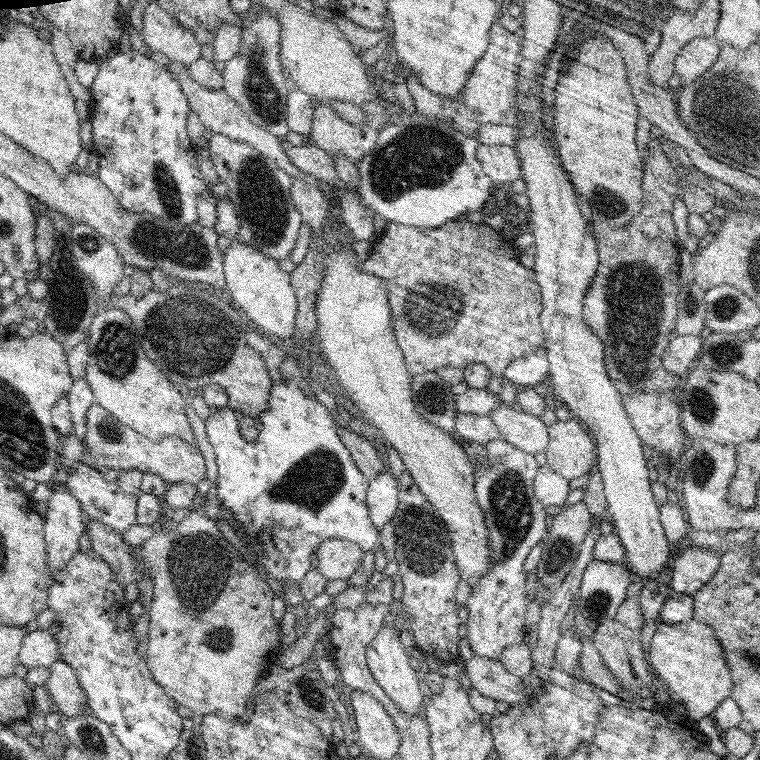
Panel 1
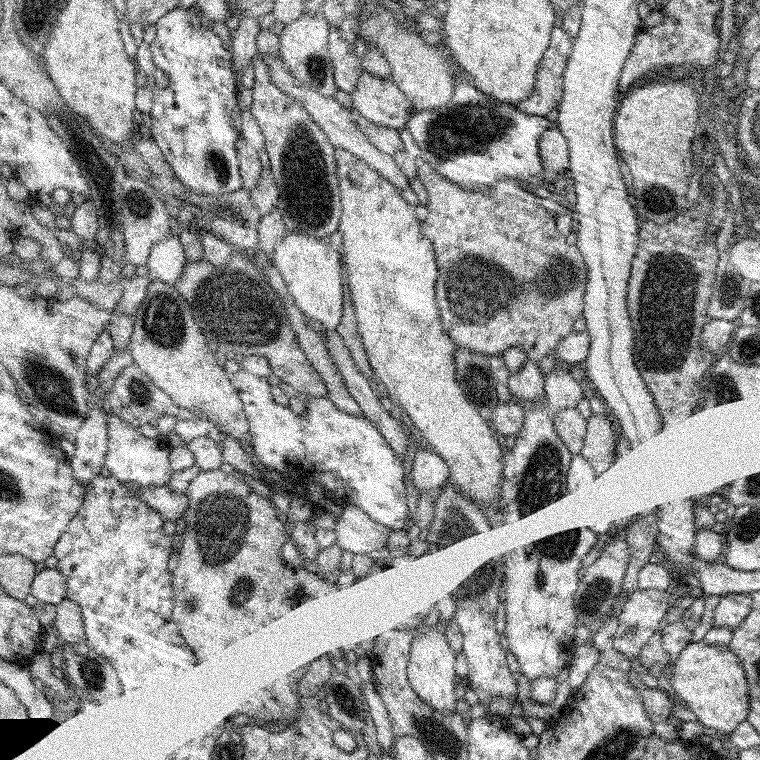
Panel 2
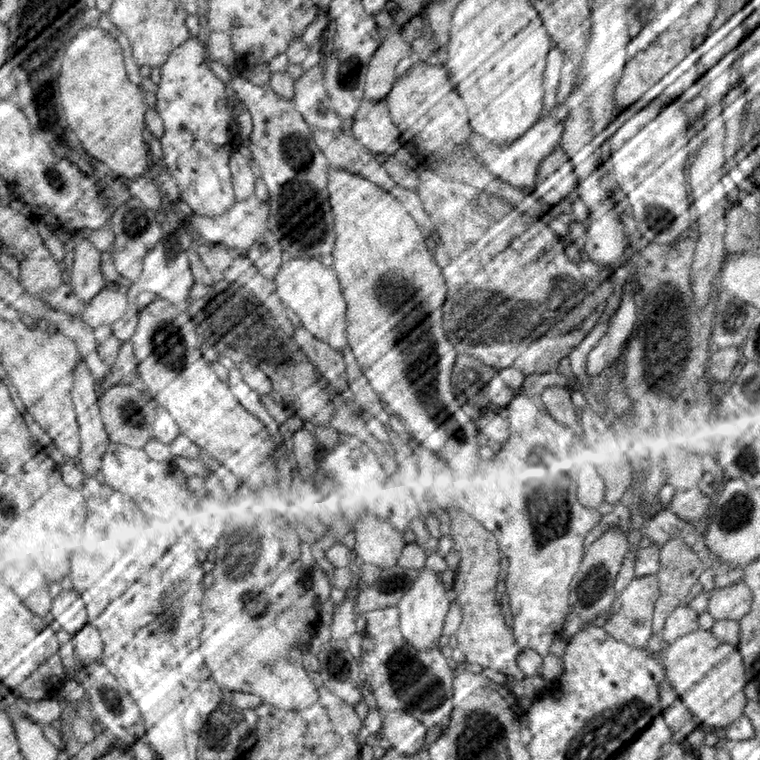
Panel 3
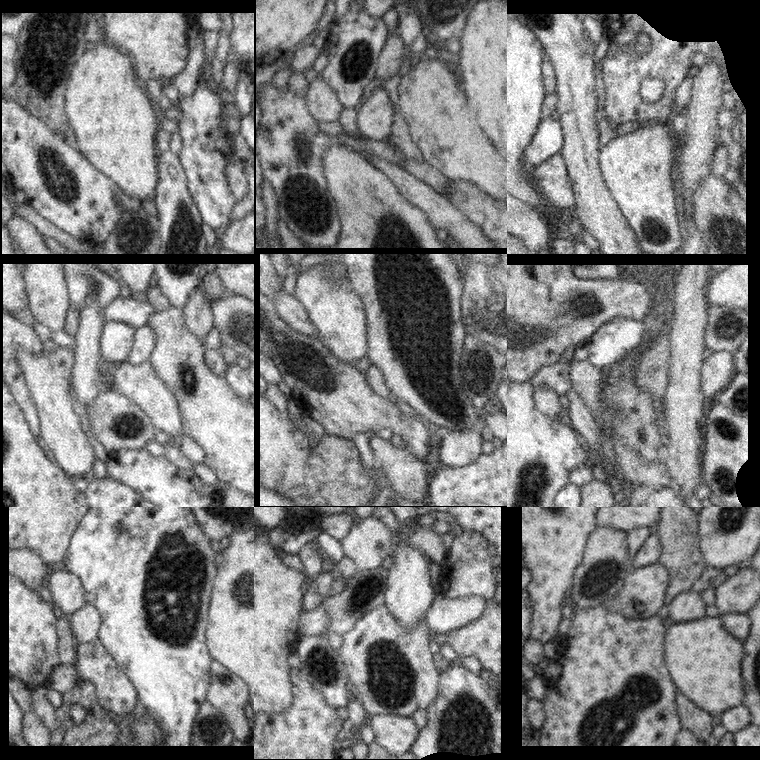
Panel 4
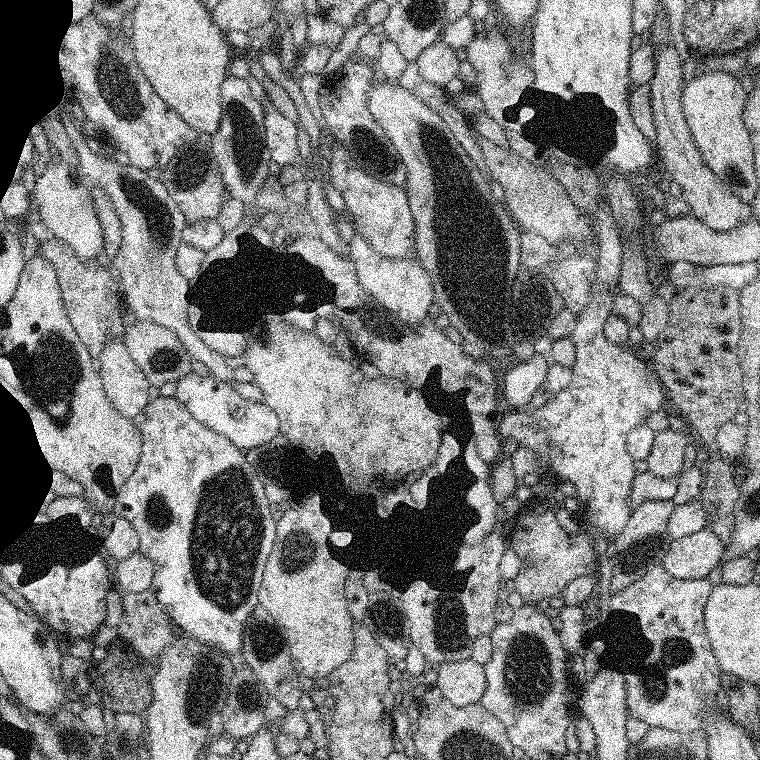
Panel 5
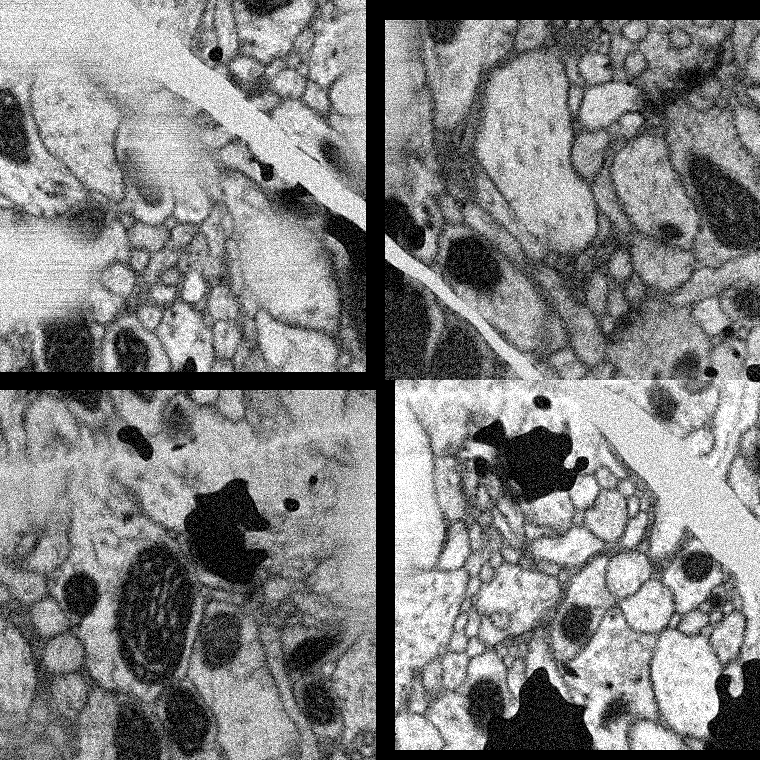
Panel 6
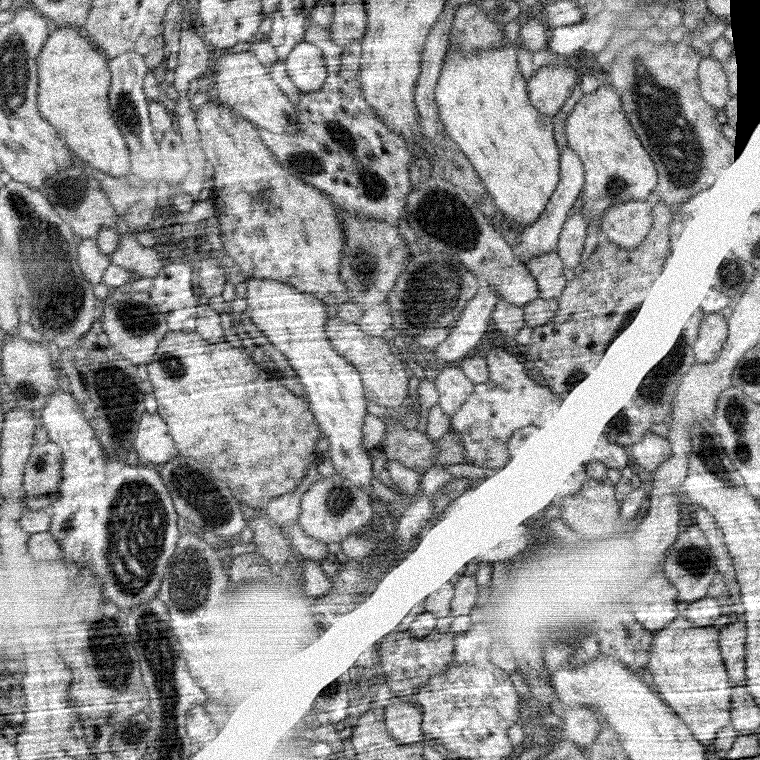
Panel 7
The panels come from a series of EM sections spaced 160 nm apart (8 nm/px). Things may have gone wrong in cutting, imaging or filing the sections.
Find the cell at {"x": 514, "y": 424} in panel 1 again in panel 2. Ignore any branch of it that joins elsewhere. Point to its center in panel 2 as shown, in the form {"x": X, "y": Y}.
{"x": 573, "y": 428}

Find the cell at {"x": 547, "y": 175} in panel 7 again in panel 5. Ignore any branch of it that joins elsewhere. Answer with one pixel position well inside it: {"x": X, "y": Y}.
{"x": 582, "y": 33}

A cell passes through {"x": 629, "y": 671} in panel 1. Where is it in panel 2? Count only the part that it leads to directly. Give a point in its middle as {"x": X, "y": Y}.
{"x": 652, "y": 654}

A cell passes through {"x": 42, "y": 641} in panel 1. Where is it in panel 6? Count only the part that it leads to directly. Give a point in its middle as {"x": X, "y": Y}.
{"x": 49, "y": 619}

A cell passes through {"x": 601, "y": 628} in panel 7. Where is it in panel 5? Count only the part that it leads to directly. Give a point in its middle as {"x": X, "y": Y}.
{"x": 655, "y": 630}

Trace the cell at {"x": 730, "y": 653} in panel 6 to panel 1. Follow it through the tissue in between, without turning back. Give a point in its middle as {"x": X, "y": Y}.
{"x": 695, "y": 567}

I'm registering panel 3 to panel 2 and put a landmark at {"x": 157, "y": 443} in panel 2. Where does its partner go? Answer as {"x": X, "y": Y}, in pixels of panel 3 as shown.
{"x": 161, "y": 468}

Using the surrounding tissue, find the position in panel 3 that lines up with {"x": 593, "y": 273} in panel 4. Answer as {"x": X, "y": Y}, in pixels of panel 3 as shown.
{"x": 597, "y": 264}

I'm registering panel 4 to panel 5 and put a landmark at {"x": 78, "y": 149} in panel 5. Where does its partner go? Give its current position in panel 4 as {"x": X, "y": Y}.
{"x": 12, "y": 222}

